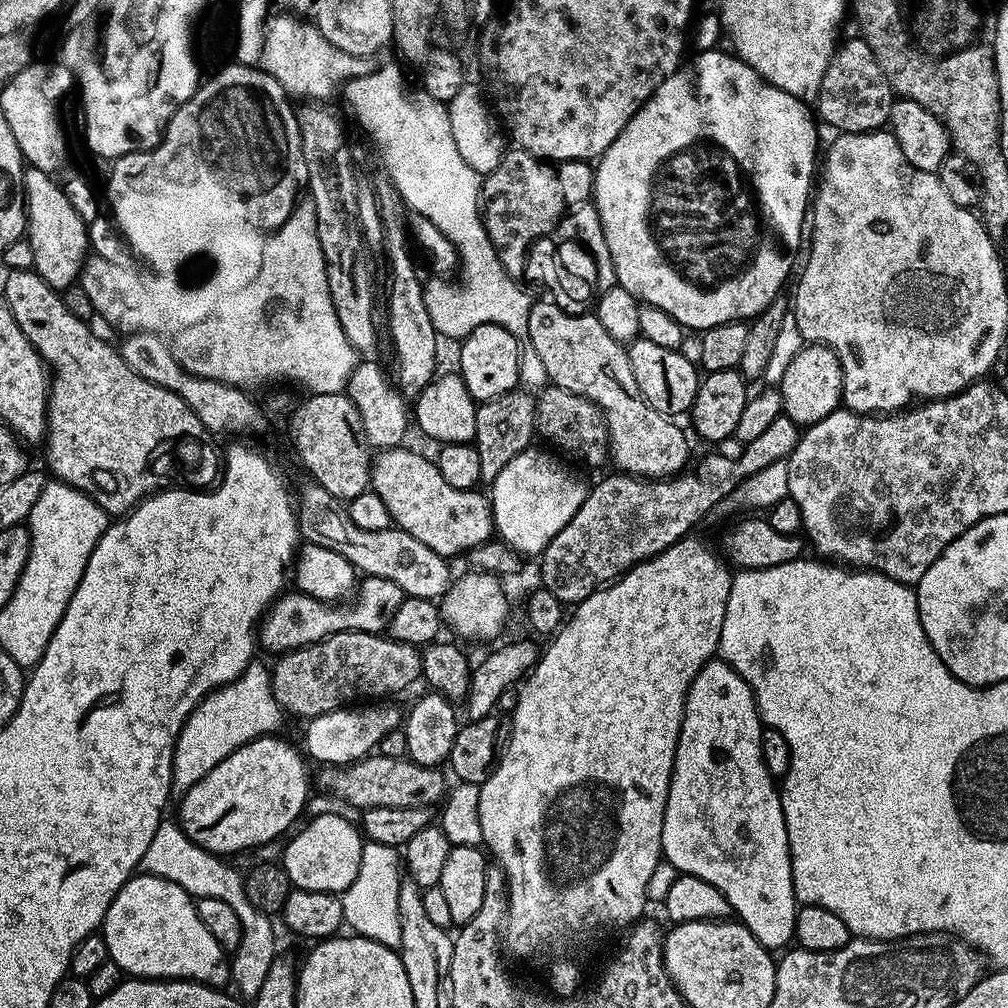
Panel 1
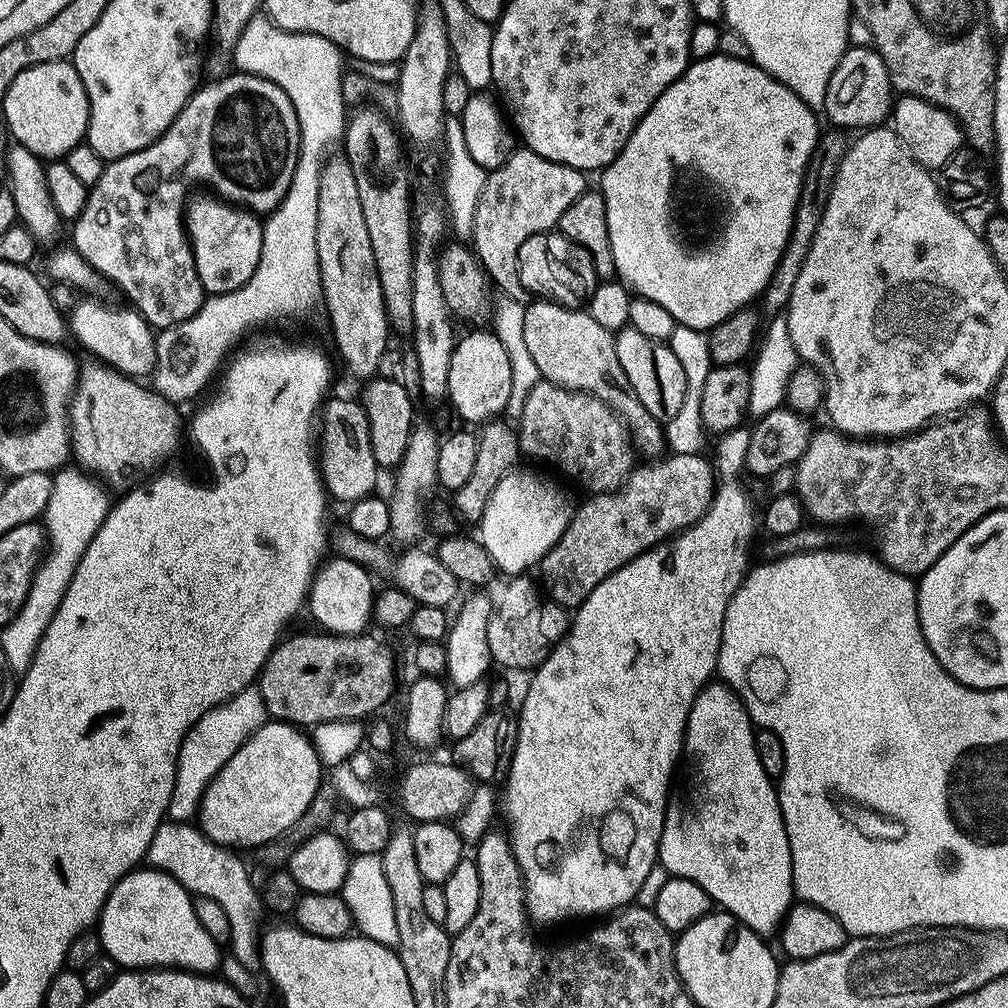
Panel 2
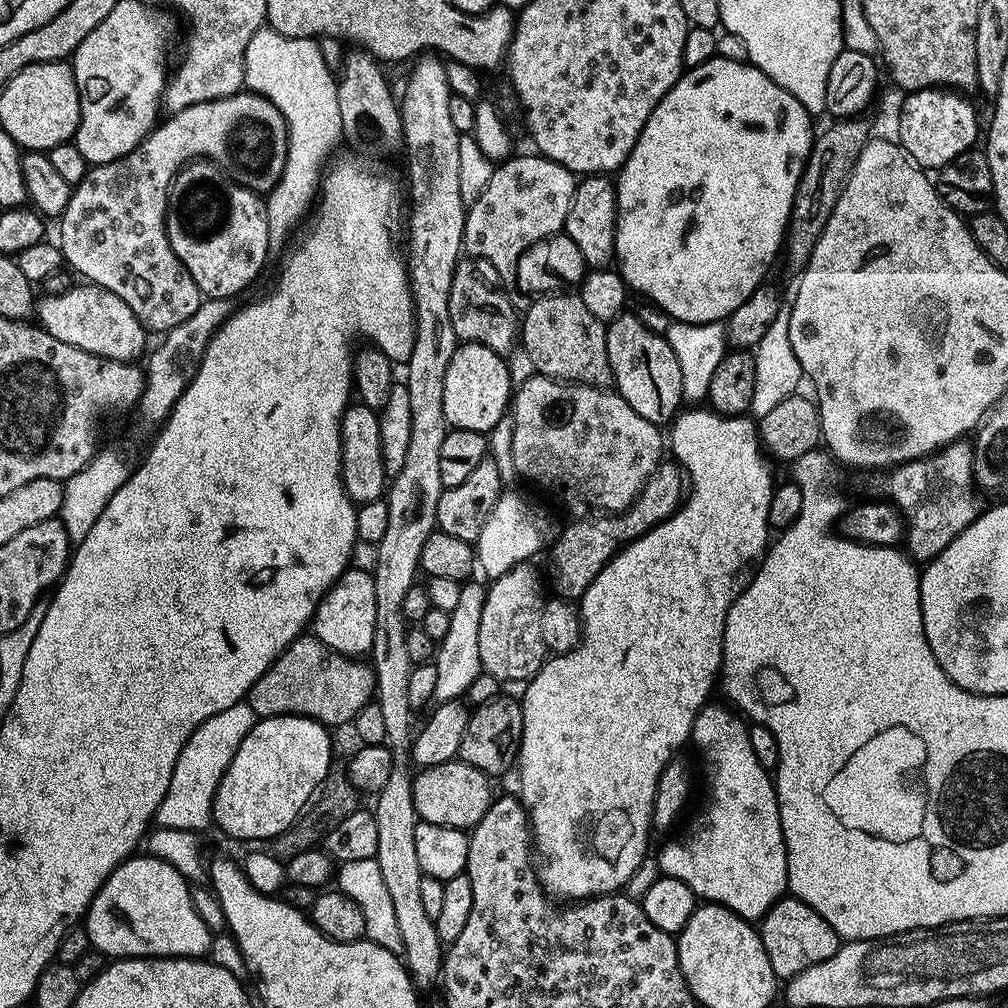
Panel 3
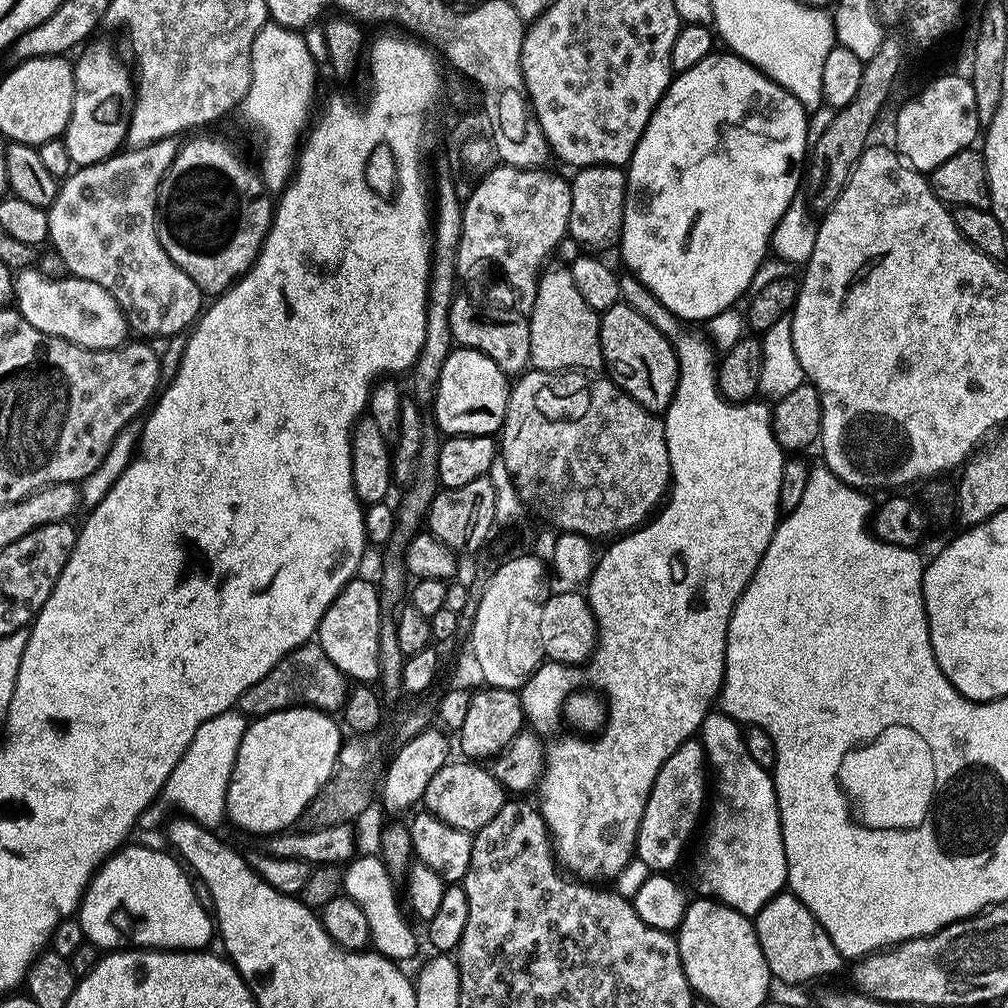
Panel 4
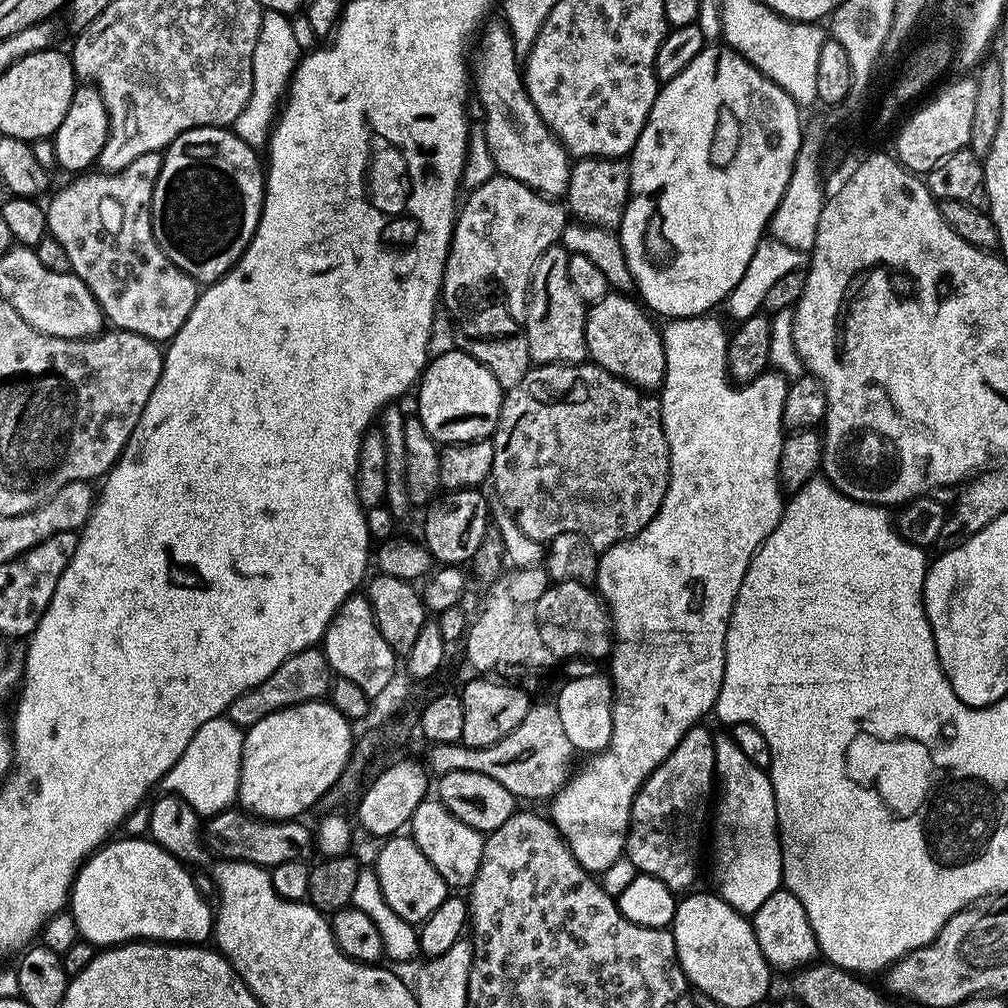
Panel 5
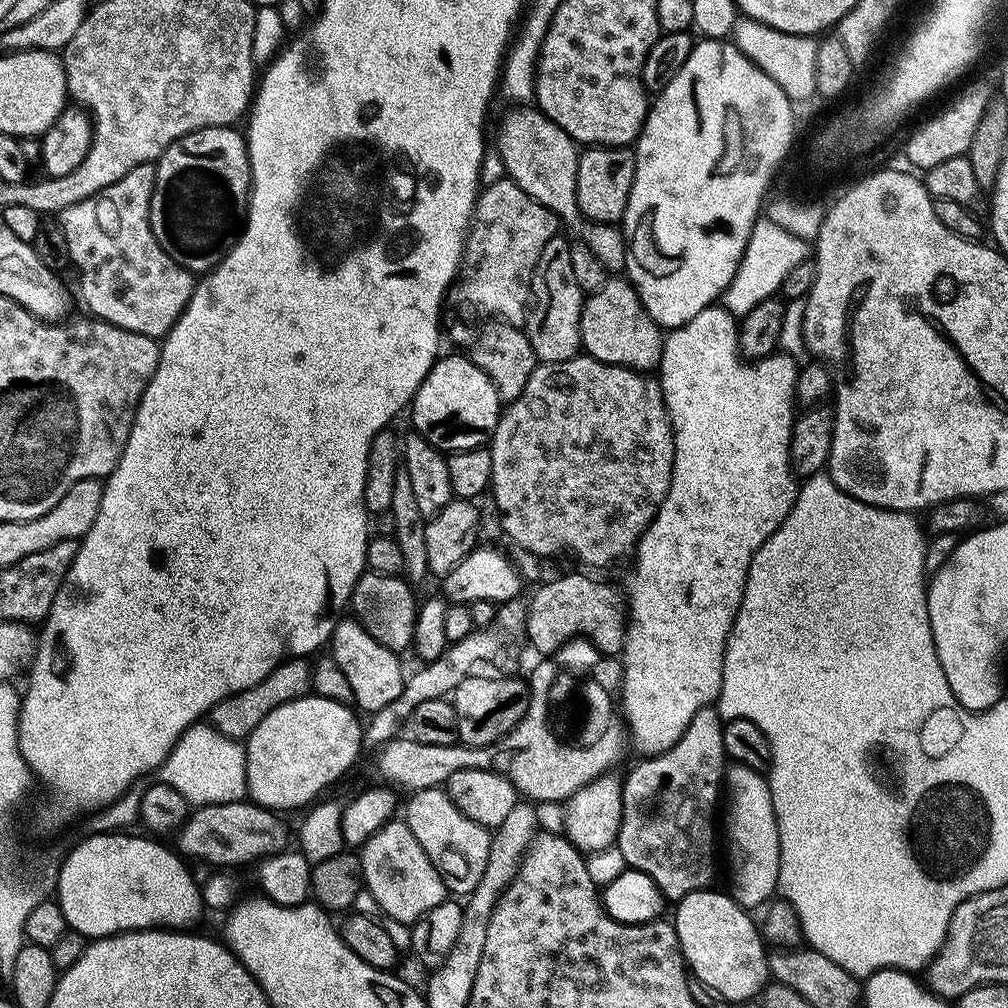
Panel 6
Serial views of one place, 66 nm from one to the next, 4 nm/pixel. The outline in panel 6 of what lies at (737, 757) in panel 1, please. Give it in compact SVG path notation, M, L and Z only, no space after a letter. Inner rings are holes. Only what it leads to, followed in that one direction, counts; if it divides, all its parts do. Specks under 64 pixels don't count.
M732 762L725 771L722 792L726 804L728 800L728 809L722 812L722 832L728 835L728 868L732 871L733 884L730 895L741 908L753 910L759 904L767 905L778 892L780 843L770 786L765 773Z

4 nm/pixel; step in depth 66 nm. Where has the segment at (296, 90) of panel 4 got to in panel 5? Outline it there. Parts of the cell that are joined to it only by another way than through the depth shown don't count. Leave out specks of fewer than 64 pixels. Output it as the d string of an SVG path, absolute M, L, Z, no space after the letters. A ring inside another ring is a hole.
M265 11L262 26L258 30L258 42L254 46L252 59L252 93L238 114L234 130L242 142L260 150L268 143L270 129L278 115L278 109L285 99L288 85L292 82L292 73L300 63L302 49L294 42L294 30L290 30L290 19L283 12Z

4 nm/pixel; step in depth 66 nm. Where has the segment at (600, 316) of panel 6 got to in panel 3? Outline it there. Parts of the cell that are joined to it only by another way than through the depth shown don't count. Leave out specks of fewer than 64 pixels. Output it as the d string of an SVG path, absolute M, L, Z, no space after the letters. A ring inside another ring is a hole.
M625 310L606 324L606 354L609 355L612 370L611 383L615 391L626 398L626 402L630 402L634 414L642 414L646 422L657 426L671 425L681 411L683 401L678 358L663 335L651 332L641 324L636 314L630 312Z

